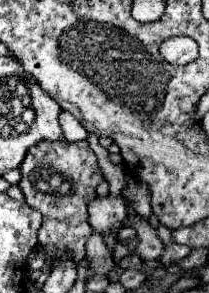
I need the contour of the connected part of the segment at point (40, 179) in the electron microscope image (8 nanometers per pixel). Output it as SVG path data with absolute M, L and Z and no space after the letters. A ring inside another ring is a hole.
M58 139L56 143L36 143L28 149L20 165L20 171L22 181L18 183L18 187L22 189L26 203L32 209L38 209L44 217L42 227L38 231L38 243L54 243L60 251L72 249L74 261L80 263L86 257L86 241L92 235L86 207L92 201L92 197L96 197L96 187L102 181L102 173L96 163L94 151L88 147L86 141L70 143L66 139ZM64 185L70 185L70 195L60 193Z

